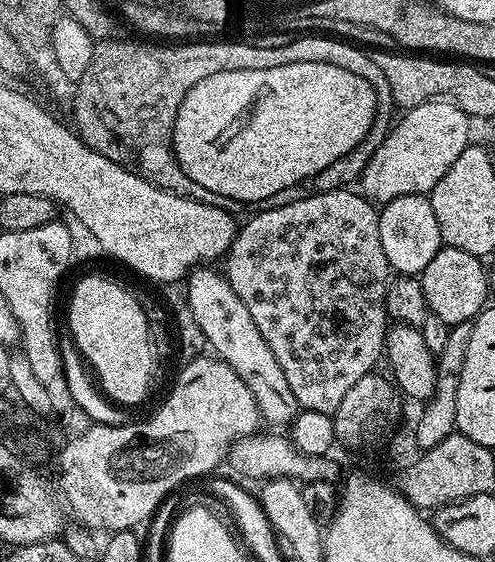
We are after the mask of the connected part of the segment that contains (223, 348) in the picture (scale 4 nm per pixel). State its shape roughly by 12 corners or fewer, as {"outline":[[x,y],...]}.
{"outline":[[213,267],[187,277],[191,314],[267,425],[301,410],[251,311]]}

